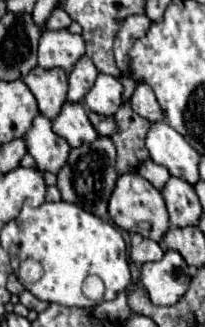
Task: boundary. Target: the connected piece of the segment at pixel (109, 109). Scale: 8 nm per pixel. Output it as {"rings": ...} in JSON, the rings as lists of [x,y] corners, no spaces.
{"rings":[[[98,74],[96,84],[90,88],[90,94],[86,94],[84,104],[90,112],[102,114],[102,116],[114,116],[122,104],[122,82],[108,74]]]}

